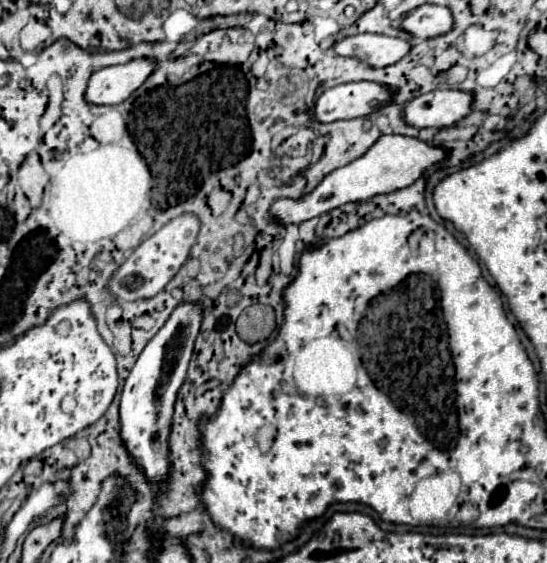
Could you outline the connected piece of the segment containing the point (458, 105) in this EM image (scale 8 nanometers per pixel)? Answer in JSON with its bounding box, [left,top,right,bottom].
[403,89,473,127]

